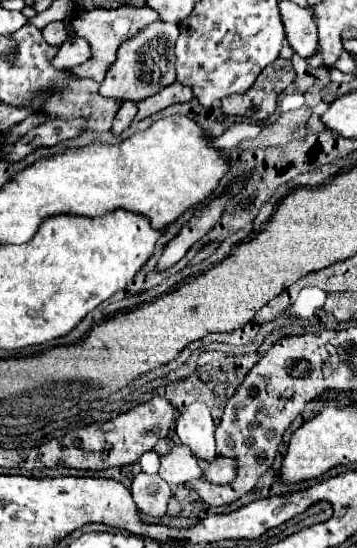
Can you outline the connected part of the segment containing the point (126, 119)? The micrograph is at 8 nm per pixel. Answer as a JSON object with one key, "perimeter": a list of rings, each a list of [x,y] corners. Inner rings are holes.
{"perimeter":[[[124,101],[122,107],[118,109],[116,117],[114,117],[114,123],[112,123],[112,129],[110,129],[110,131],[112,131],[114,135],[120,135],[124,129],[130,127],[134,115],[136,115],[136,103],[132,103],[132,101]]]}

